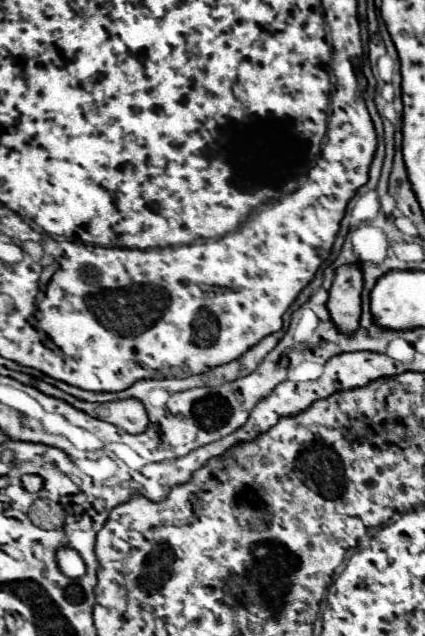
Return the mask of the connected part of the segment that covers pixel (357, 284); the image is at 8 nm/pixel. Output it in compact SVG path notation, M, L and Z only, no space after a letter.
M344 265L336 269L336 277L330 287L328 313L336 329L344 335L352 335L360 321L360 293L362 271L358 265Z

